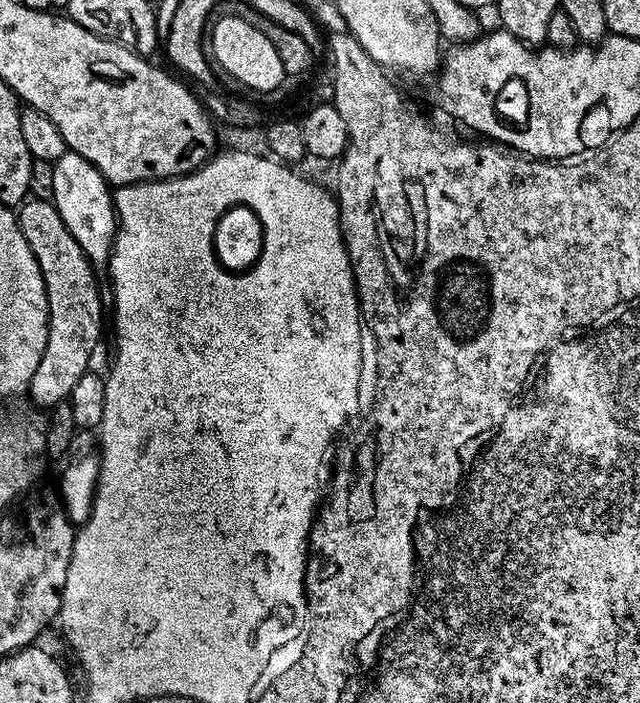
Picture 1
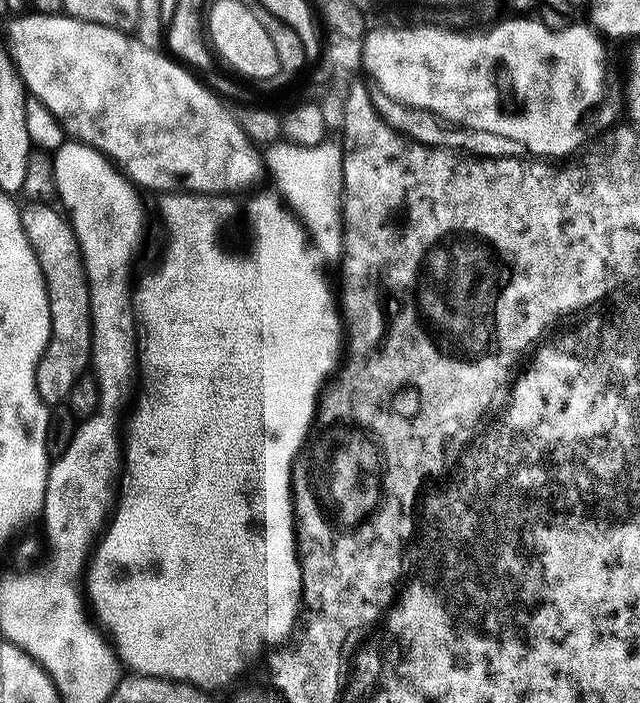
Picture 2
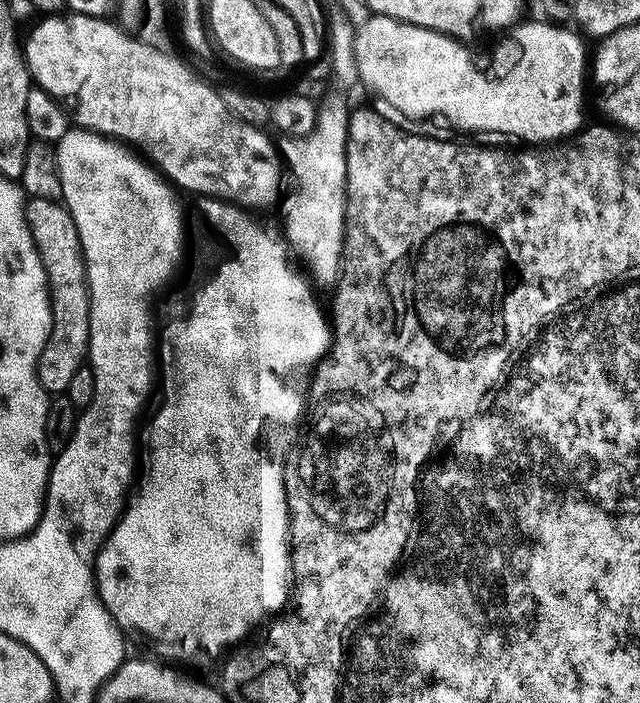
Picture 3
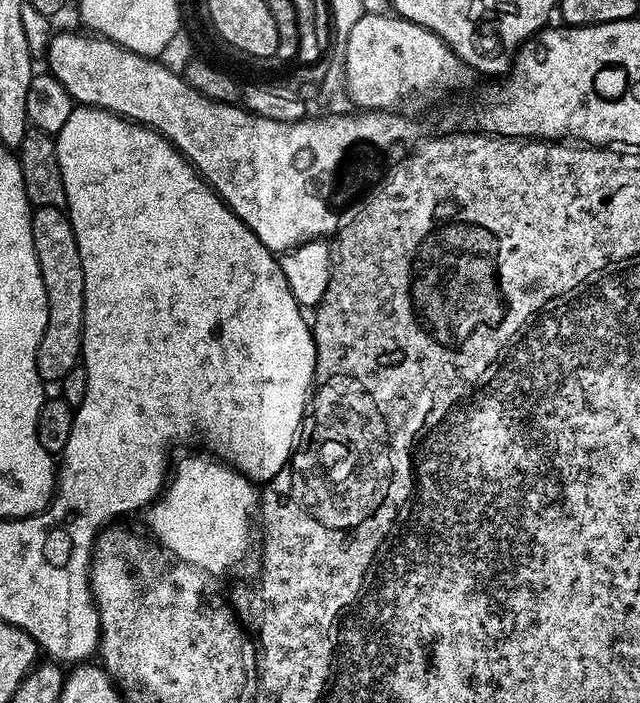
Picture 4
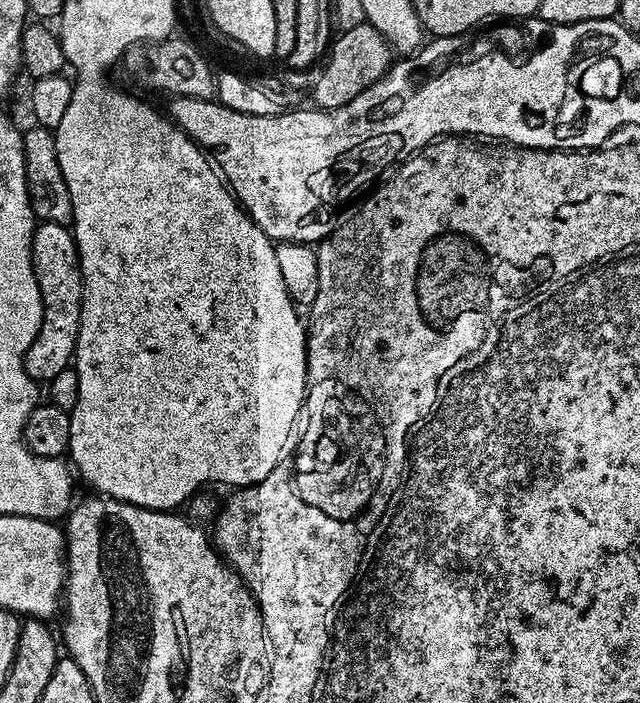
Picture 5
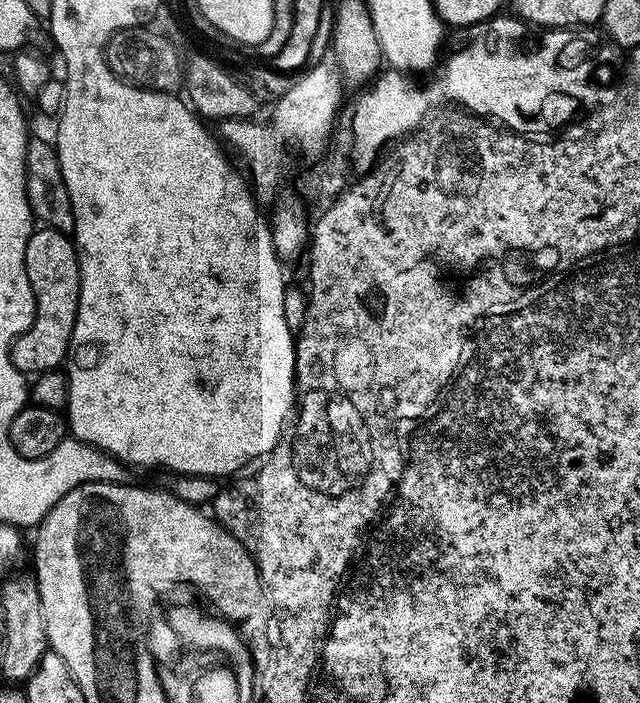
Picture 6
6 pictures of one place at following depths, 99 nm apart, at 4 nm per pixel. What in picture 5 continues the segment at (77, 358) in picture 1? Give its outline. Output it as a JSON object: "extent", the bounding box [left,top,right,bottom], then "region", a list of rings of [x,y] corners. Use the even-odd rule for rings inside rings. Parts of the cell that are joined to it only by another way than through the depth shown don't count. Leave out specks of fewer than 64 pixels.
{"extent":[24,225,82,382],"region":[[[35,225],[32,234],[32,269],[42,294],[42,326],[30,342],[24,355],[24,369],[37,382],[51,382],[62,370],[73,363],[76,355],[76,339],[80,329],[80,303],[82,302],[82,282],[80,265],[76,255],[75,239],[65,225]]]}

